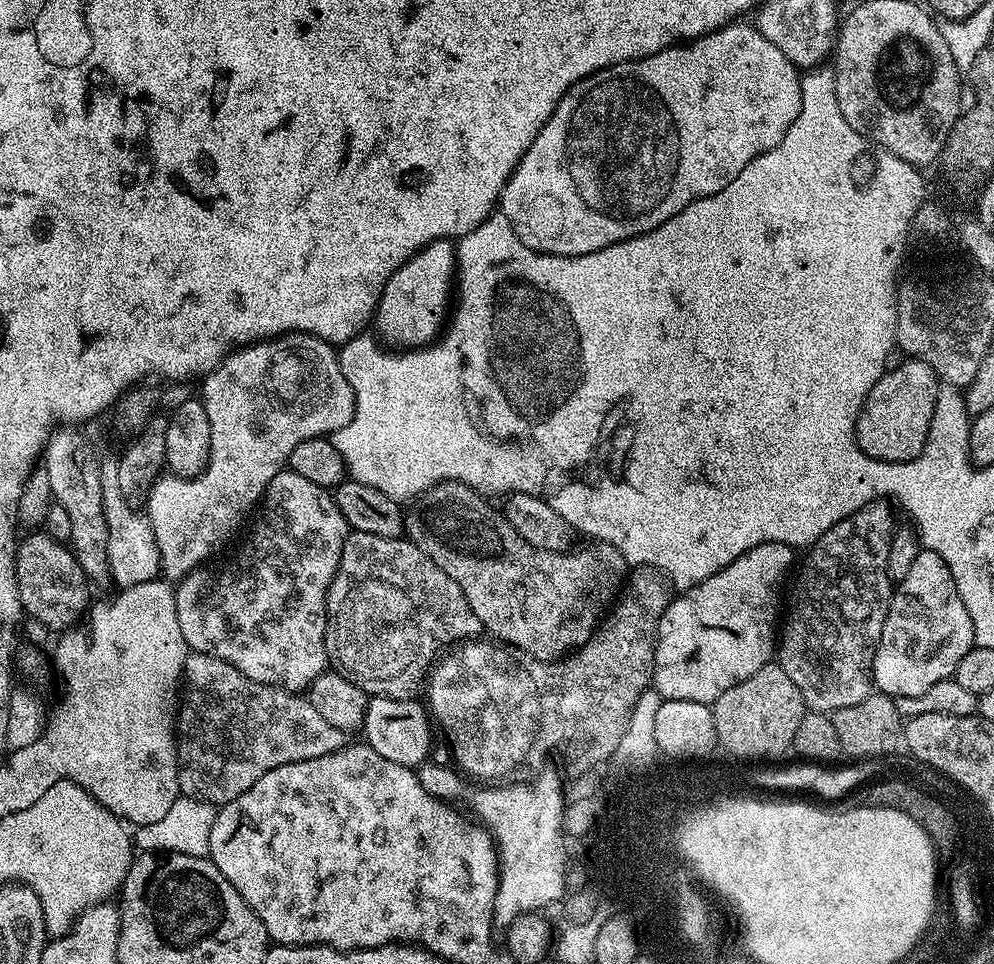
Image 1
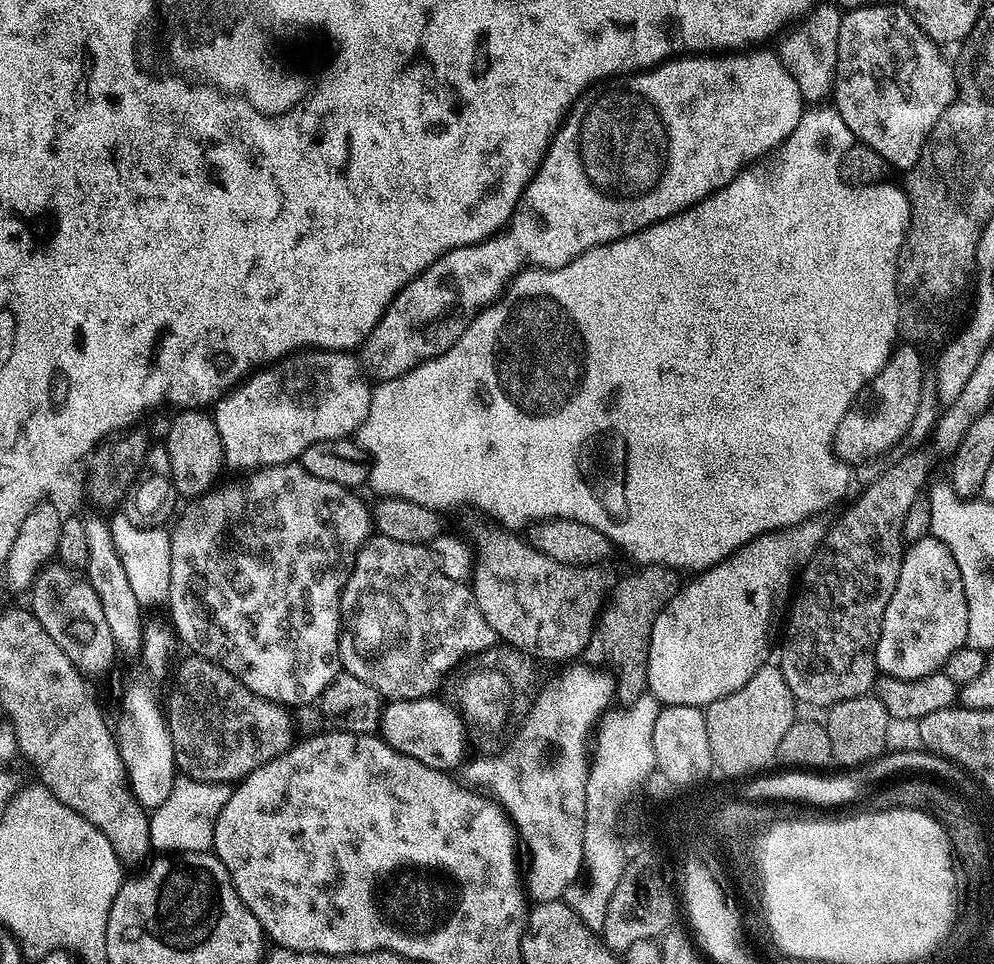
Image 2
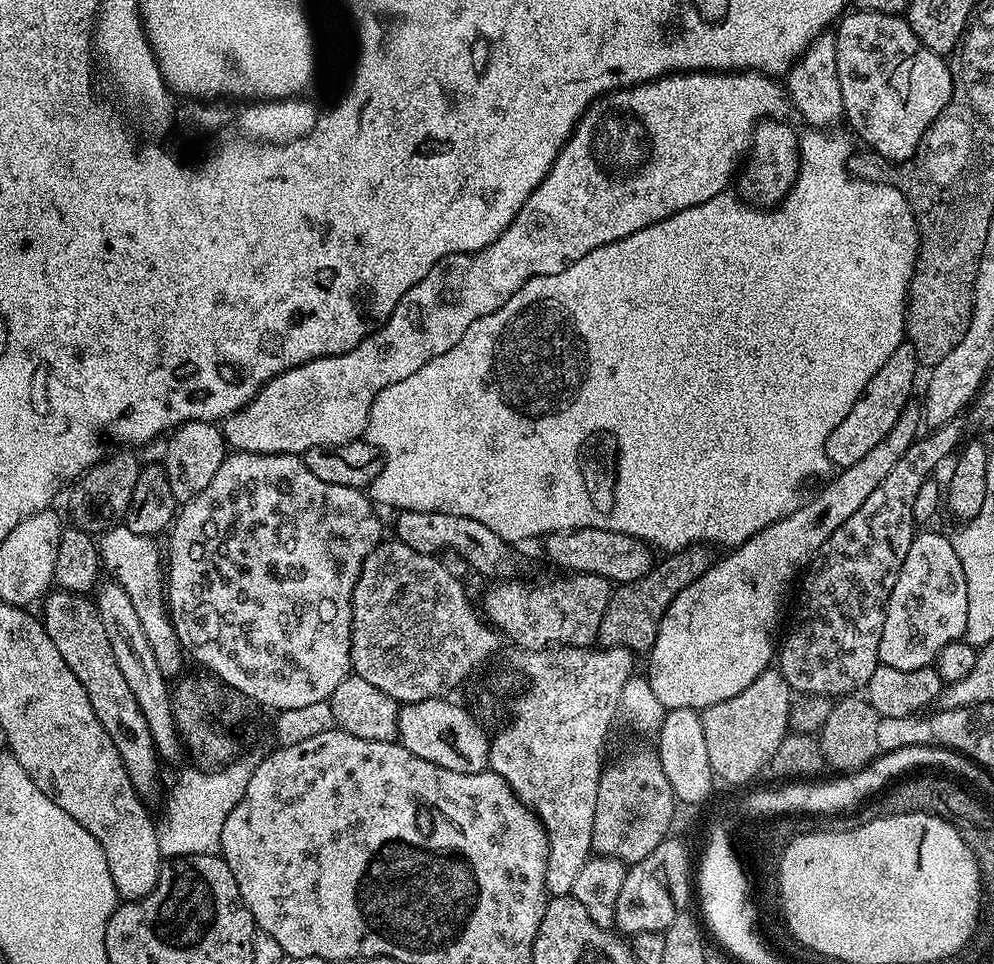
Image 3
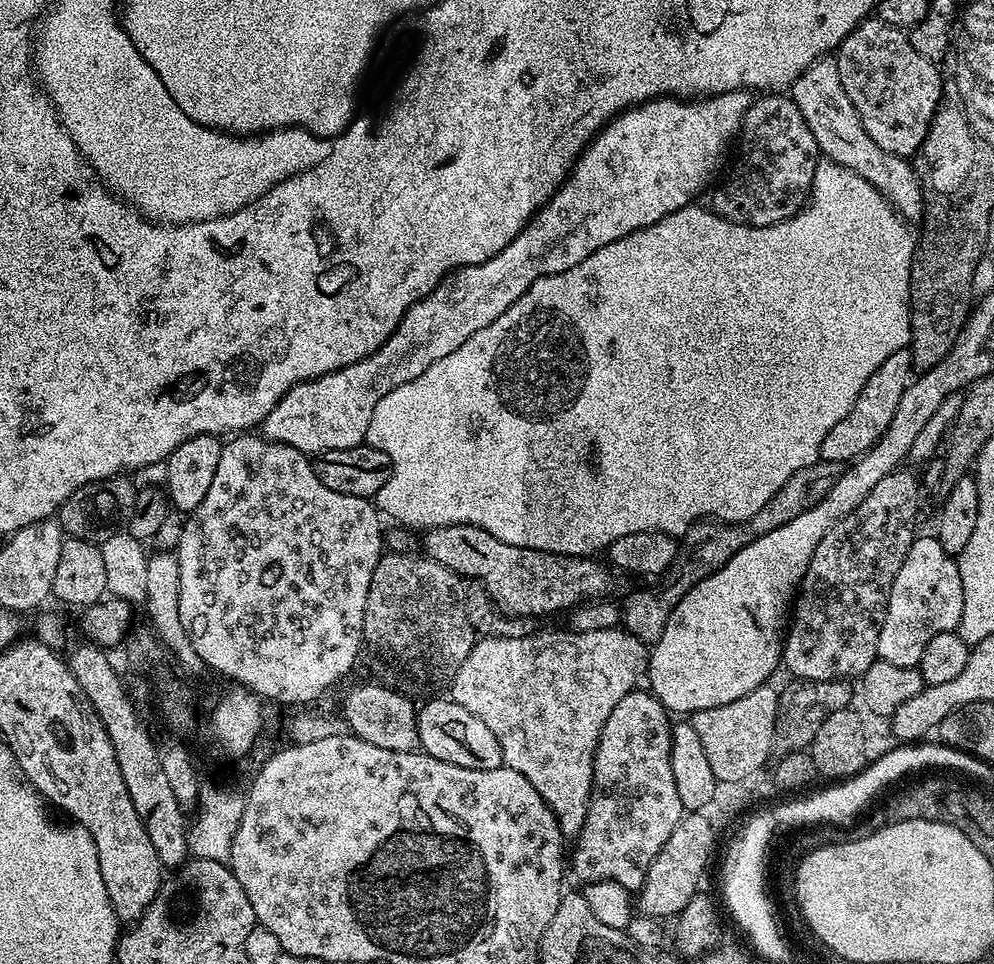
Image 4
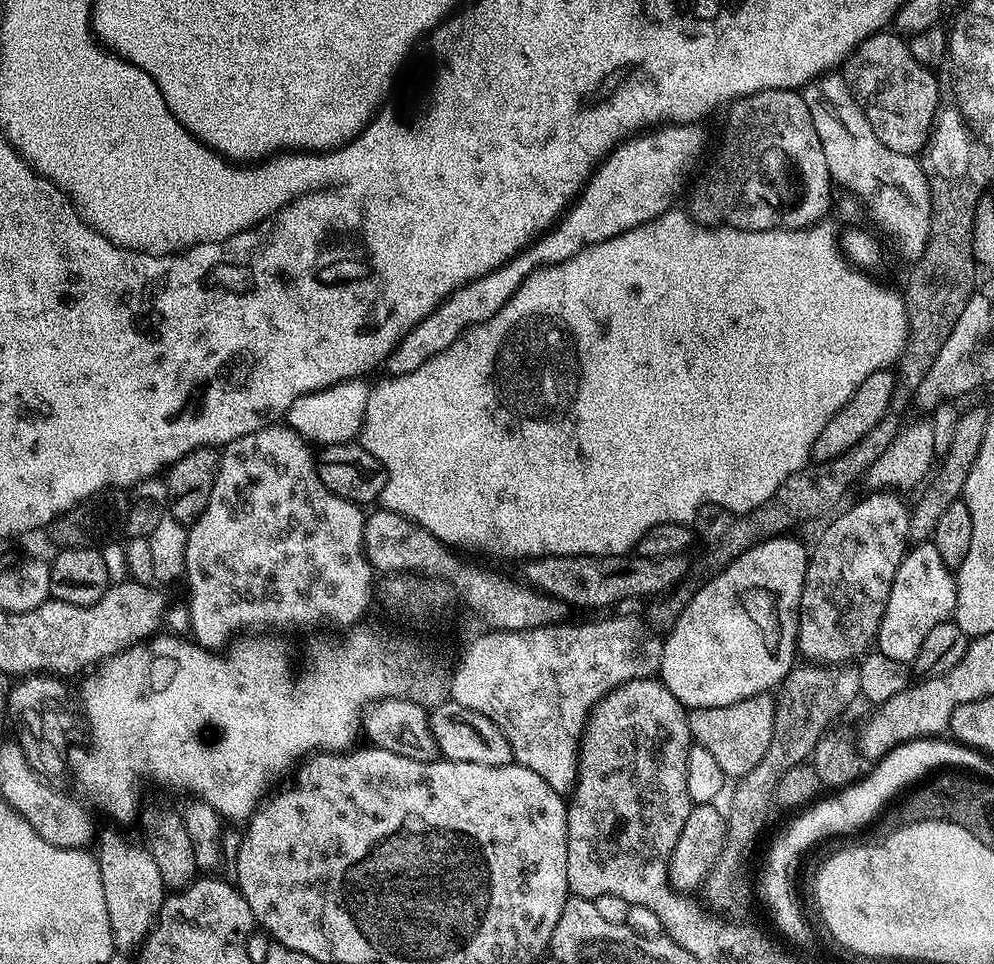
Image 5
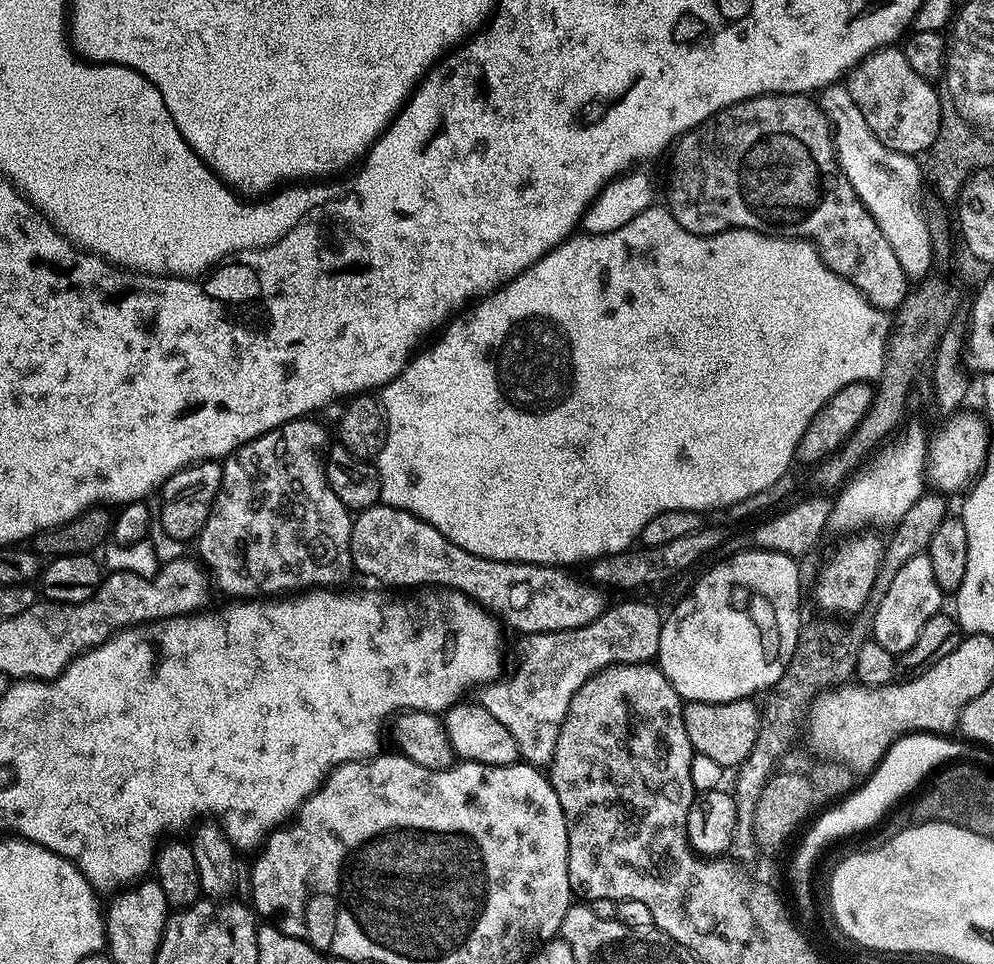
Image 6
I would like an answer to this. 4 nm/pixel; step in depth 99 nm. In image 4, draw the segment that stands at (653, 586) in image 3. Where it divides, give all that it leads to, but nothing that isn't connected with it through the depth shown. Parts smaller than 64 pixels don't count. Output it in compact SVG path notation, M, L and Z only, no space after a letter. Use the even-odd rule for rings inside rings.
M827 462L811 464L790 474L790 478L778 490L778 494L774 494L774 498L770 498L770 502L766 502L766 506L762 506L762 510L758 510L758 514L754 514L754 518L744 521L742 526L723 522L693 524L682 537L683 550L677 551L676 554L674 565L676 576L667 577L669 580L665 582L661 592L630 593L624 608L622 604L623 627L627 631L633 632L645 644L649 646L655 644L657 638L662 634L674 606L689 590L698 586L698 582L705 580L711 572L717 572L722 566L726 566L726 562L730 562L730 558L734 554L738 554L738 550L742 550L750 542L770 534L770 530L778 530L778 526L786 526L786 522L790 522L790 518L798 518L798 514L802 514L818 502L822 502L829 490L838 482L841 473L842 468L839 464Z

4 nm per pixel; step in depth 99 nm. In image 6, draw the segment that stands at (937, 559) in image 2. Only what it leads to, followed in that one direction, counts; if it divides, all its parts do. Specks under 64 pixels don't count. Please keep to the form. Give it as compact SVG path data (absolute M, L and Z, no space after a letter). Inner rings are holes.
M928 555L910 558L910 562L906 562L898 574L894 574L894 582L890 582L886 594L882 594L882 602L872 616L871 639L876 640L882 650L890 650L894 654L910 650L918 634L922 634L922 626L926 626L926 622L941 611L940 603L943 600L946 600L946 593L934 578Z

